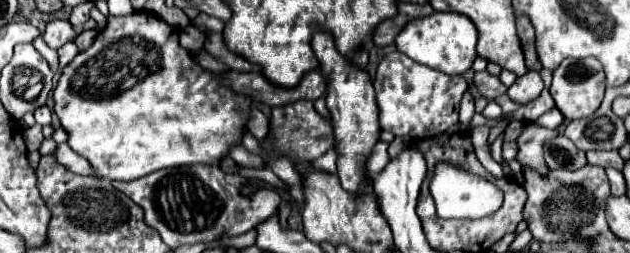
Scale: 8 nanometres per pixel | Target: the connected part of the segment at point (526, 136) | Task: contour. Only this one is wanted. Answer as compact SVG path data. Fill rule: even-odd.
M528 123L524 133L518 137L518 161L522 165L530 165L540 173L546 173L546 163L542 157L542 145L546 139L556 137L556 131L552 129L542 129L536 123Z

